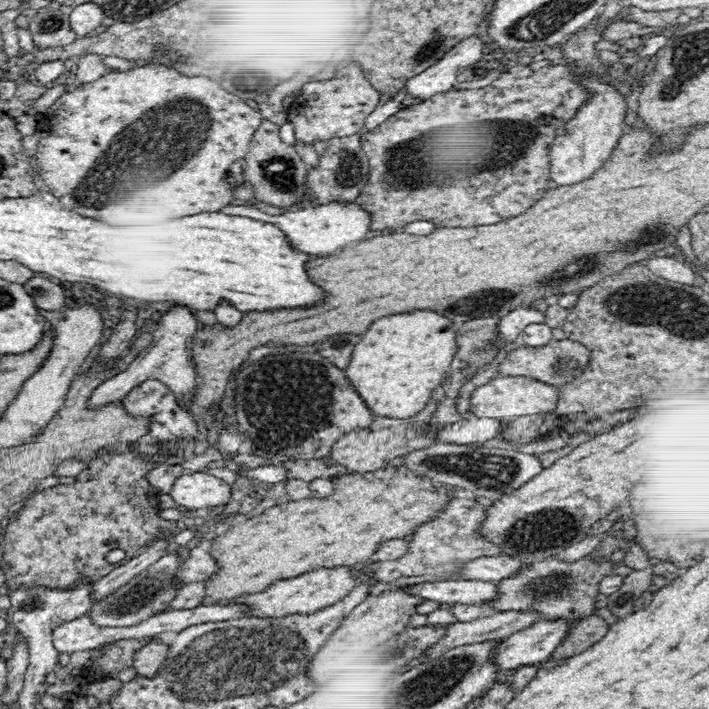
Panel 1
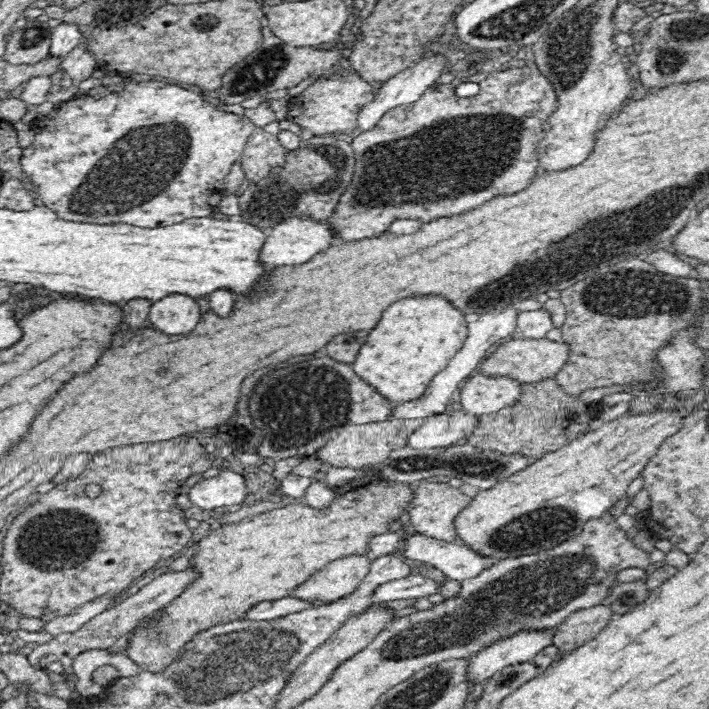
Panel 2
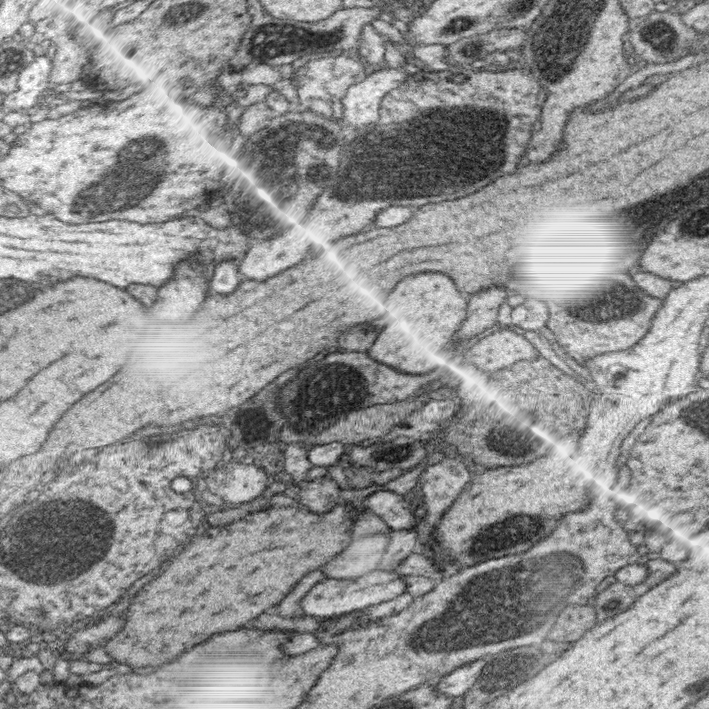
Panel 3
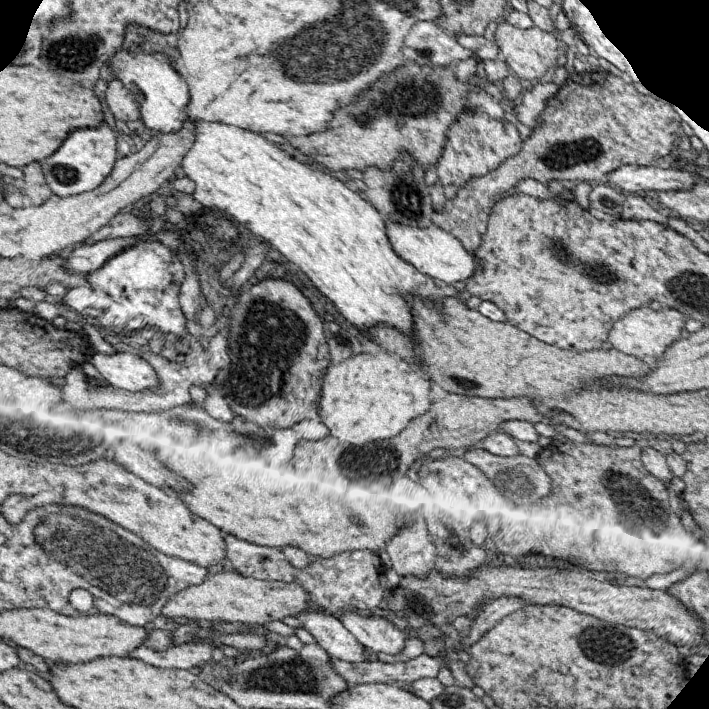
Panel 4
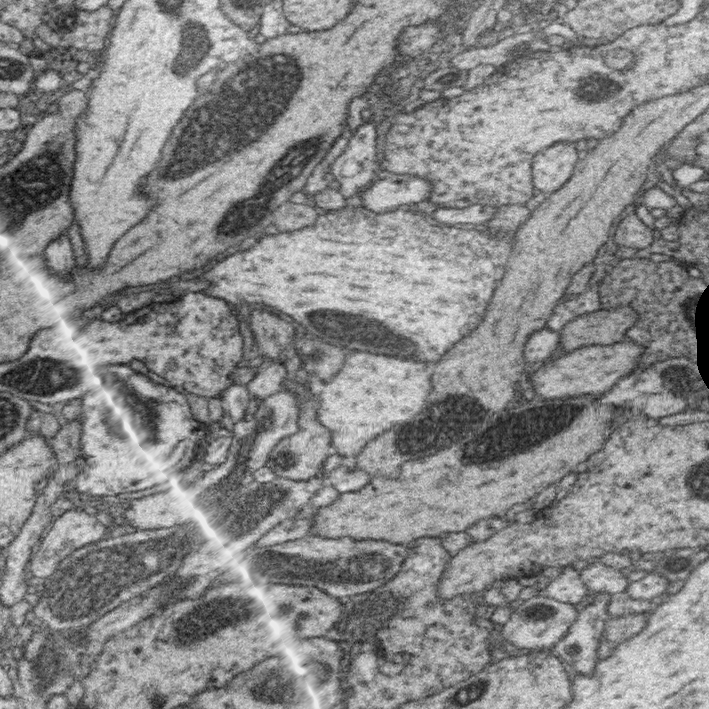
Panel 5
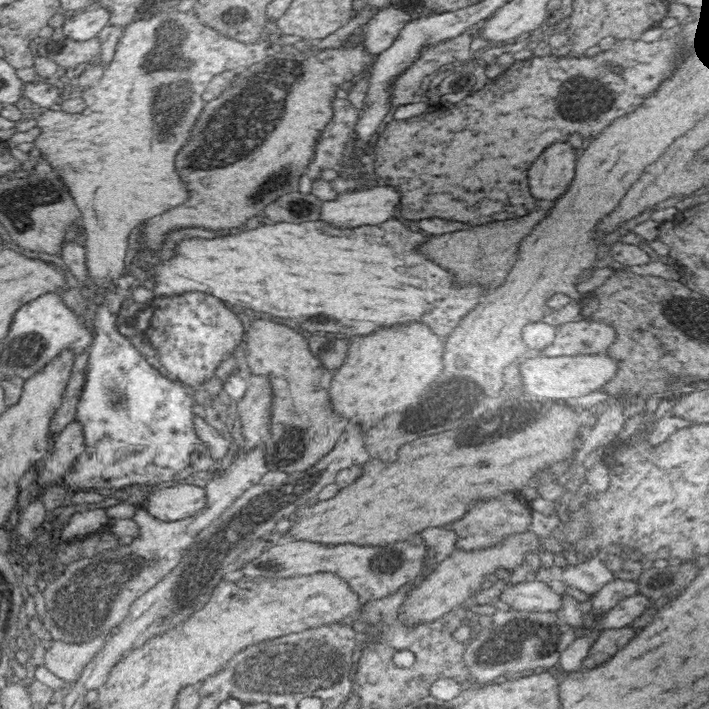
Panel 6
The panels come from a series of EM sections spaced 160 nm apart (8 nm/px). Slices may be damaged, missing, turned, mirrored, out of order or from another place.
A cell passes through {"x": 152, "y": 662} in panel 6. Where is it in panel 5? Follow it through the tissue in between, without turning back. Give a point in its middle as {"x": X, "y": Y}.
{"x": 197, "y": 646}

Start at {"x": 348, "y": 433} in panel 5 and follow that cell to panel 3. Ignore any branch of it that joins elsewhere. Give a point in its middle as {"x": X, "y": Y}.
{"x": 421, "y": 315}

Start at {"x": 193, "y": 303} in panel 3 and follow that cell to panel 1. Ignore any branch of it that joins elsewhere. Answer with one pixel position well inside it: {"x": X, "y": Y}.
{"x": 168, "y": 359}

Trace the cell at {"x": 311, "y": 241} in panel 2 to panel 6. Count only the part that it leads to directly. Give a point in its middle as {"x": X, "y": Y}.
{"x": 376, "y": 206}

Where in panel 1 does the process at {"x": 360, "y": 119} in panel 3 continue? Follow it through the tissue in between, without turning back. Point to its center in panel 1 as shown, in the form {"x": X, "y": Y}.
{"x": 442, "y": 77}

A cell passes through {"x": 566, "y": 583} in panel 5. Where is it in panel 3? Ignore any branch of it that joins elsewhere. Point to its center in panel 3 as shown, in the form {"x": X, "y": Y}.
{"x": 331, "y": 597}

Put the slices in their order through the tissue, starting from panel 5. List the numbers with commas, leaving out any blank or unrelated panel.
5, 6, 4, 1, 2, 3

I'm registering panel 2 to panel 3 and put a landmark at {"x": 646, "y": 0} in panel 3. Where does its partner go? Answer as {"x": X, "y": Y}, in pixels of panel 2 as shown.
{"x": 651, "y": 3}

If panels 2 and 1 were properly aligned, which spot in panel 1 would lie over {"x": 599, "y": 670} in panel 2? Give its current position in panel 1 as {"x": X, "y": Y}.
{"x": 588, "y": 678}

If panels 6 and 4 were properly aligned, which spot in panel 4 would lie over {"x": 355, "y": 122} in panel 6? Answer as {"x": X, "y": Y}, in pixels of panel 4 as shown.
{"x": 502, "y": 175}

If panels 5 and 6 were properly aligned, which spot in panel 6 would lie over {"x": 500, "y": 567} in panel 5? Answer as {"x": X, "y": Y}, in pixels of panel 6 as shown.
{"x": 504, "y": 569}

